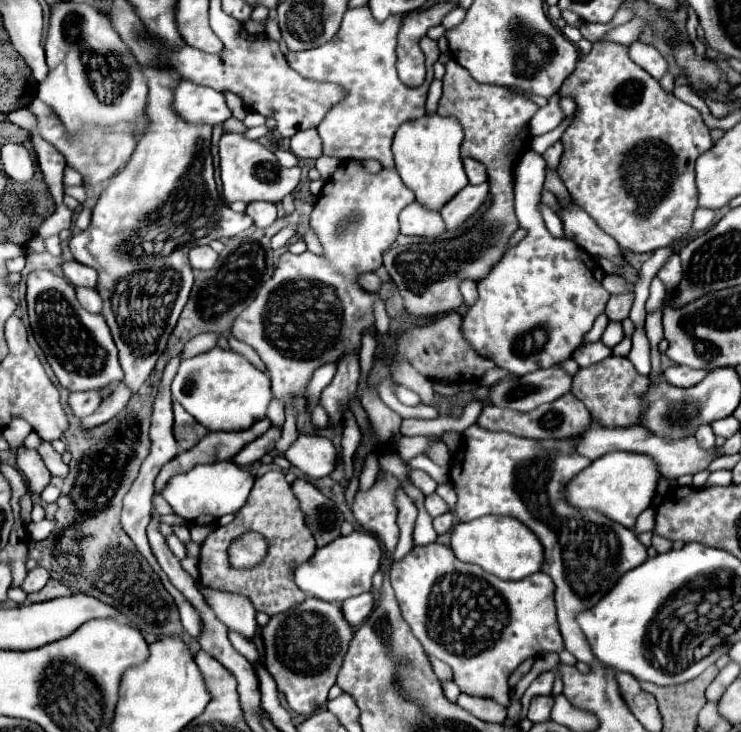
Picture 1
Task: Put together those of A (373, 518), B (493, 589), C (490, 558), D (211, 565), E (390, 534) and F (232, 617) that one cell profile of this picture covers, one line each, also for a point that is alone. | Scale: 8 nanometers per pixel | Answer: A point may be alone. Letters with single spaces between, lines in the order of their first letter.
A E
B
C
D
F

